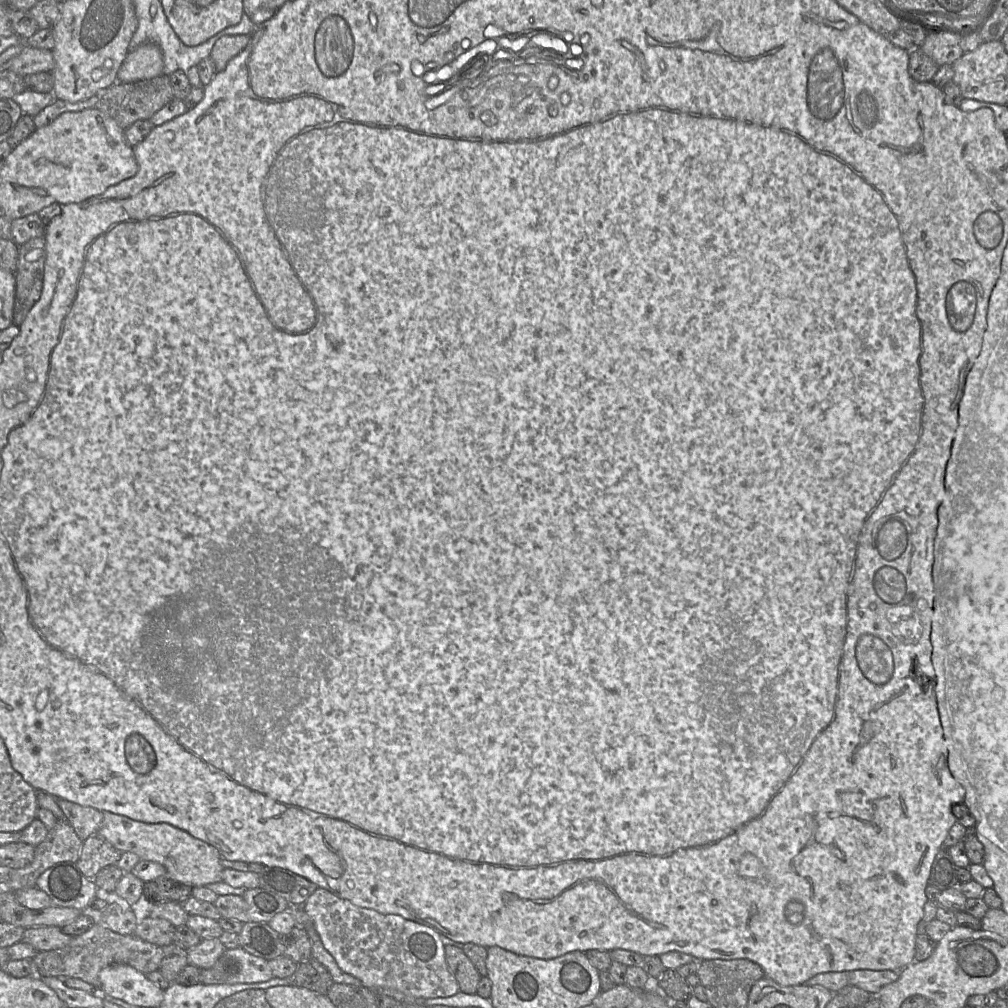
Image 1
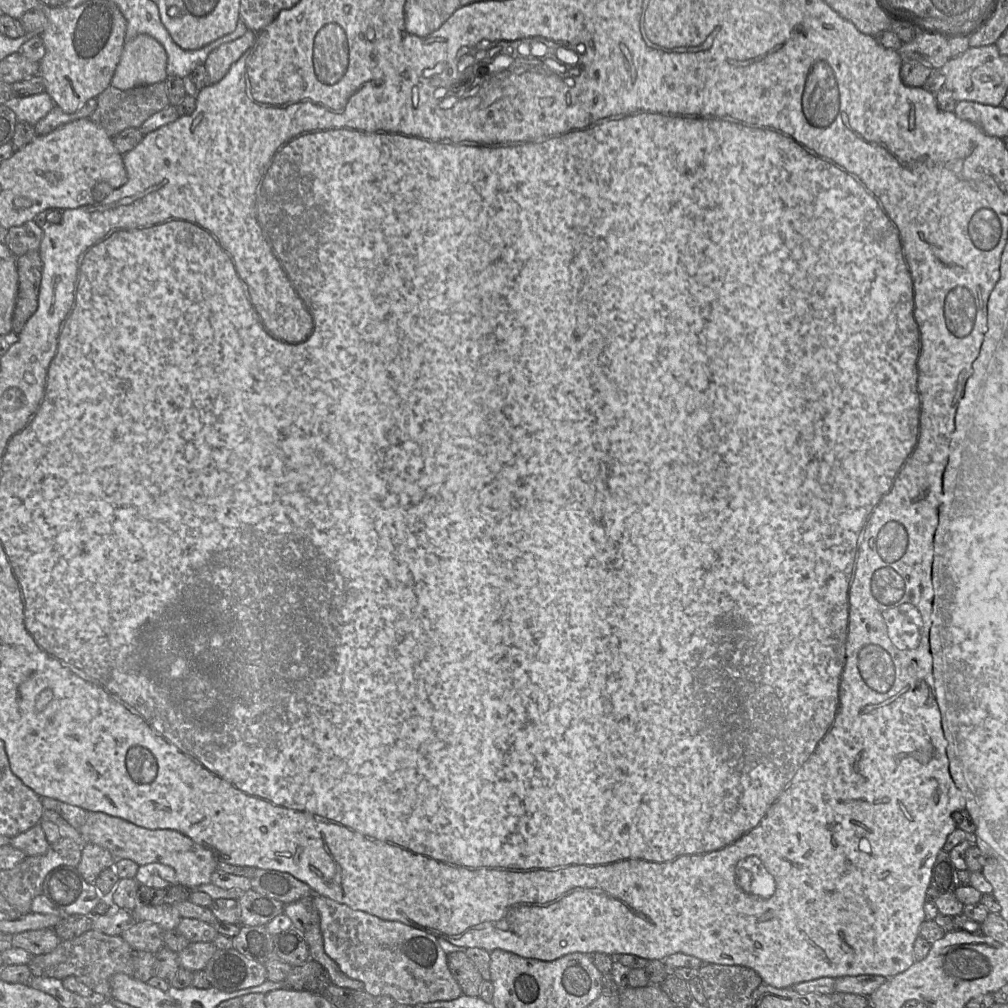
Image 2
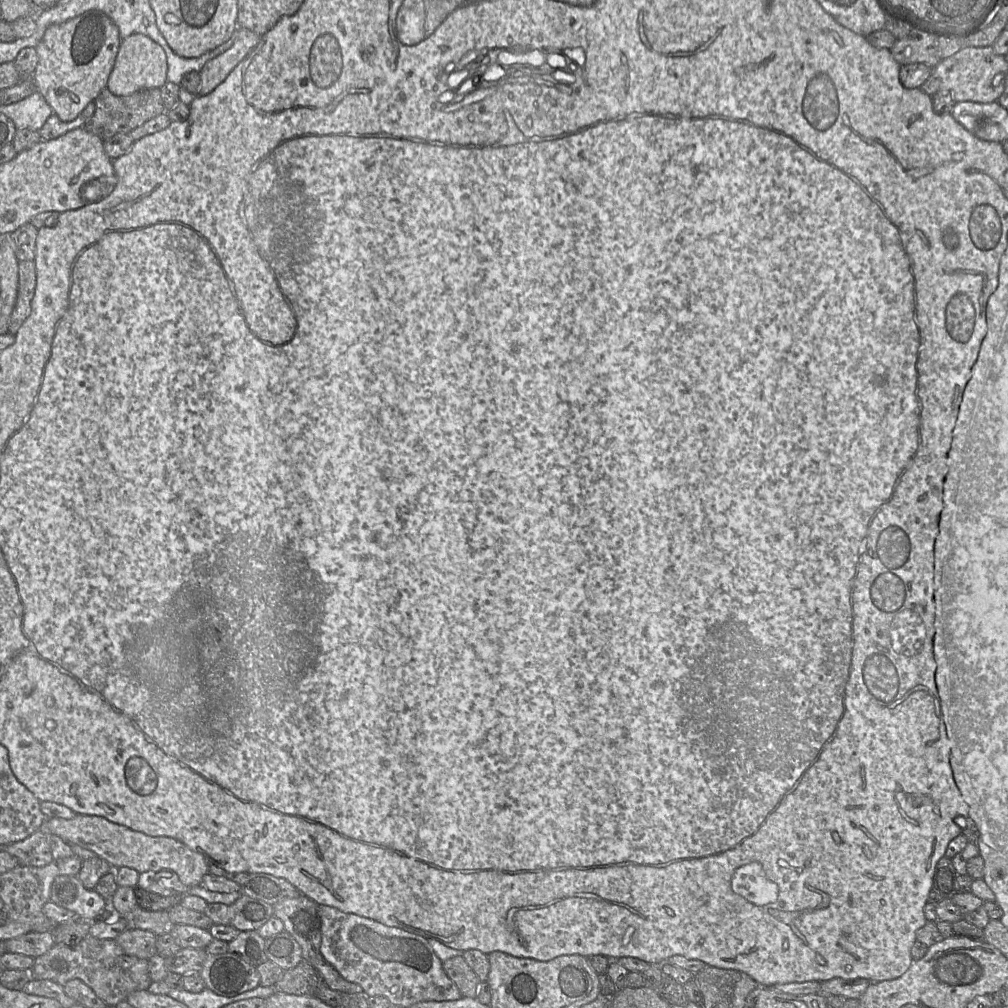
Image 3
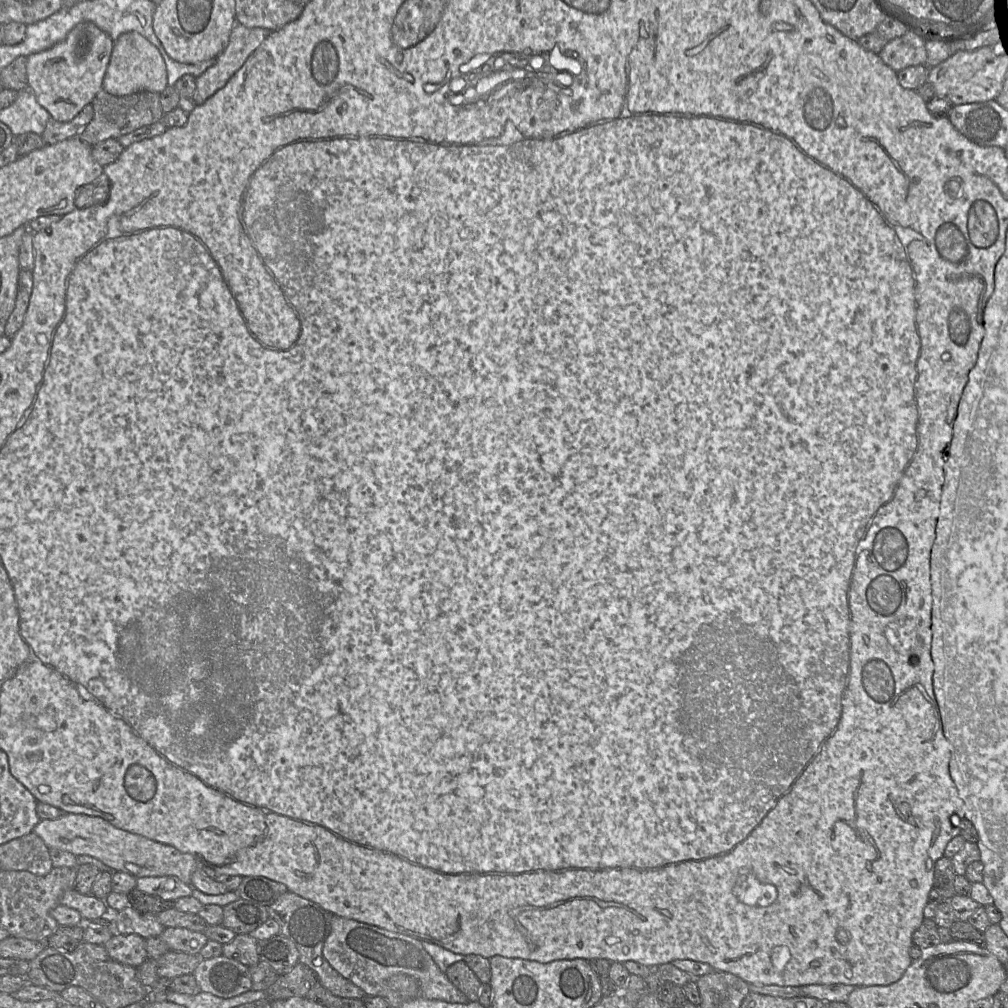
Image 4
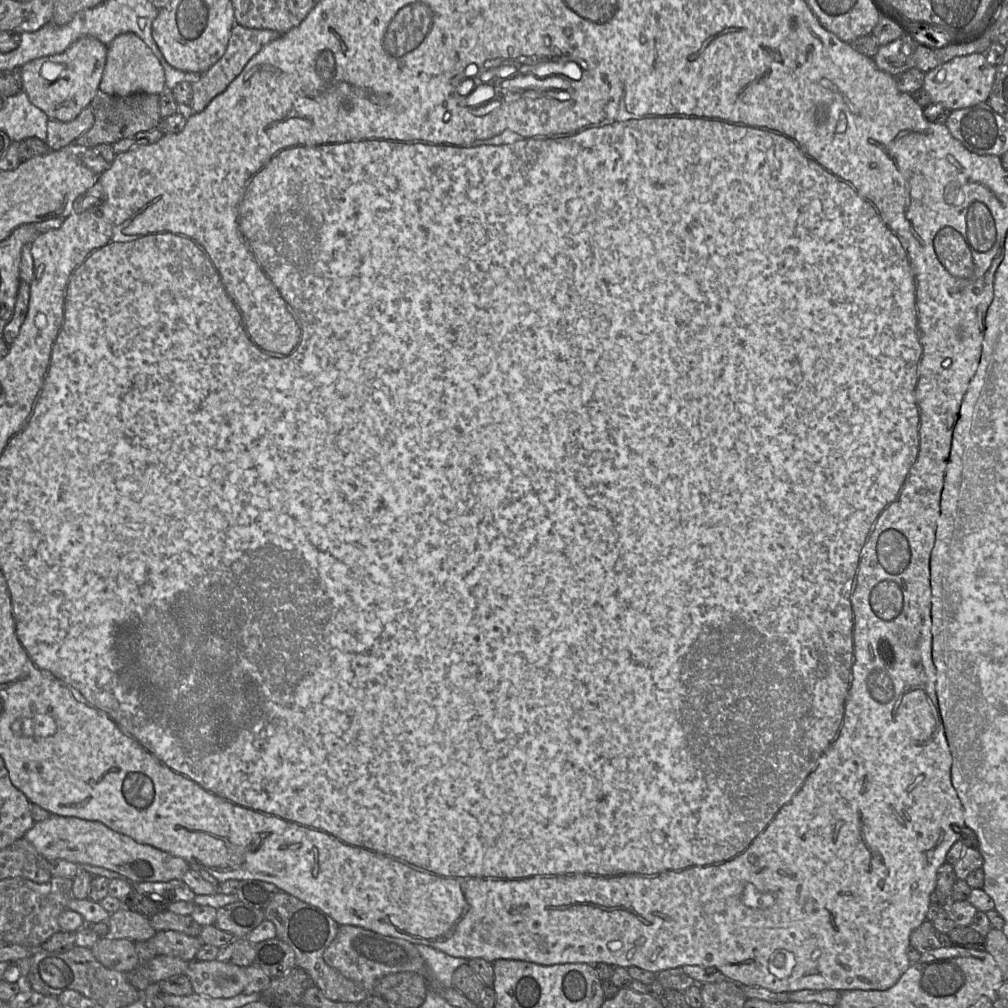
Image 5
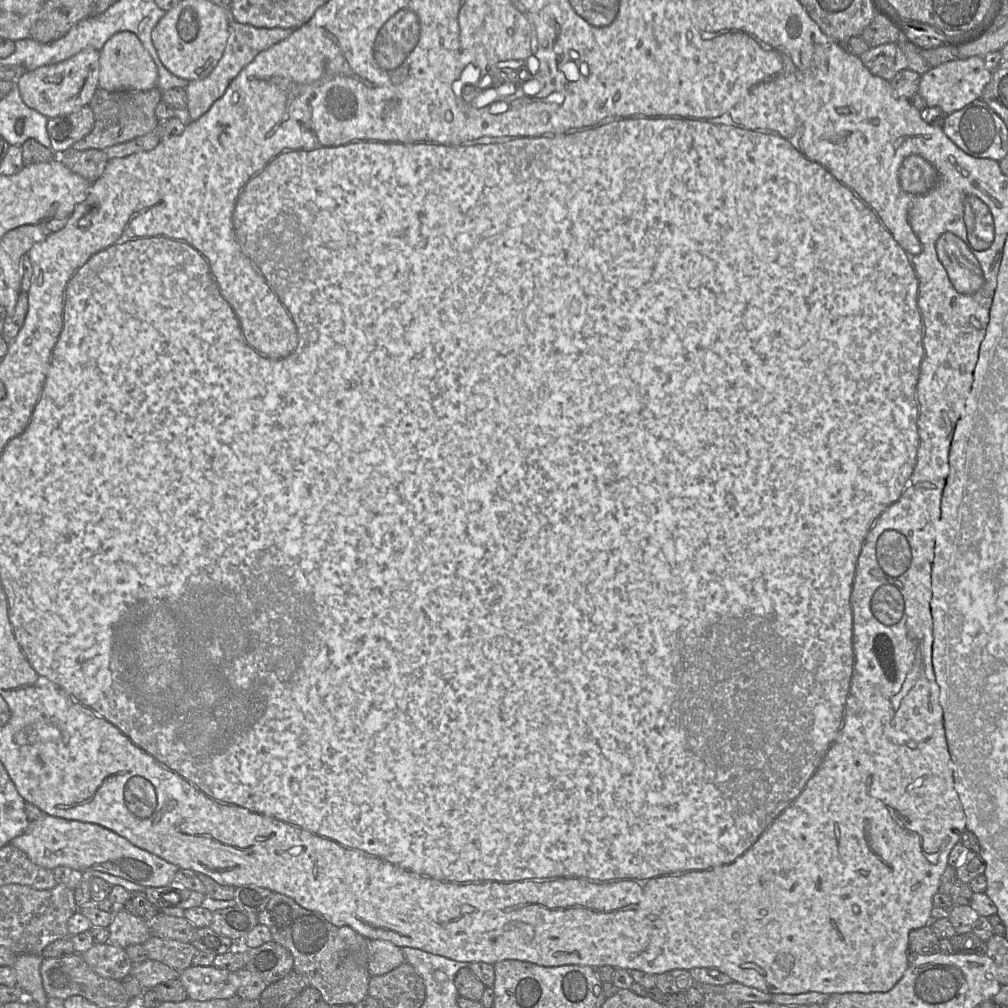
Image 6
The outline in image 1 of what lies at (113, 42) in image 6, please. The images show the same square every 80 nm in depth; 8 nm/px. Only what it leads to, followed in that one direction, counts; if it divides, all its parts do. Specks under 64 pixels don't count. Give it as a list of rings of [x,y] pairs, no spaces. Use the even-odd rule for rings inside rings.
[[[154,43],[130,50],[117,73],[117,82],[133,83],[163,74],[163,53]]]

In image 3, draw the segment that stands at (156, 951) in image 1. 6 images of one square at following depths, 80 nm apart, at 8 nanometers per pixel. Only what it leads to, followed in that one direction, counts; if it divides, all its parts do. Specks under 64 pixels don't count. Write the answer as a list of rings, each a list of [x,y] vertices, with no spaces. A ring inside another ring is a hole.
[[[91,935],[73,947],[54,944],[48,952],[34,959],[29,973],[31,979],[52,980],[62,986],[72,979],[79,979],[108,1006],[125,1001],[134,991],[148,990],[152,982],[148,959],[127,955],[114,939],[98,939]]]

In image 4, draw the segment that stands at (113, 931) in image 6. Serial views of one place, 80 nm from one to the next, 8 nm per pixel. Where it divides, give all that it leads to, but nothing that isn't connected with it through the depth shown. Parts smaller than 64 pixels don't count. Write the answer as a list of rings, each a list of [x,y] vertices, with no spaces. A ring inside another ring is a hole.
[[[130,906],[115,913],[115,934],[137,934],[144,939],[160,936],[165,930],[154,914],[143,914]]]

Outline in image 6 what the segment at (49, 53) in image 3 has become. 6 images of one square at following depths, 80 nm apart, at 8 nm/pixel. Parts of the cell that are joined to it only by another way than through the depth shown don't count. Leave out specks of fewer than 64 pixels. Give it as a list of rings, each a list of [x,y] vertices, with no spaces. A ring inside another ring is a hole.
[[[87,48],[57,64],[28,70],[16,81],[23,102],[47,118],[70,114],[88,106],[99,88],[100,51]]]

